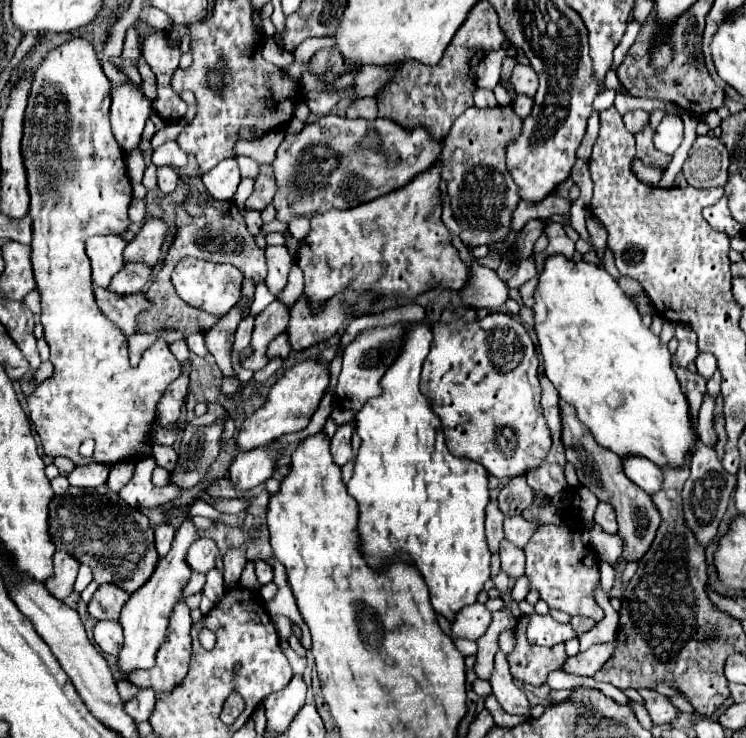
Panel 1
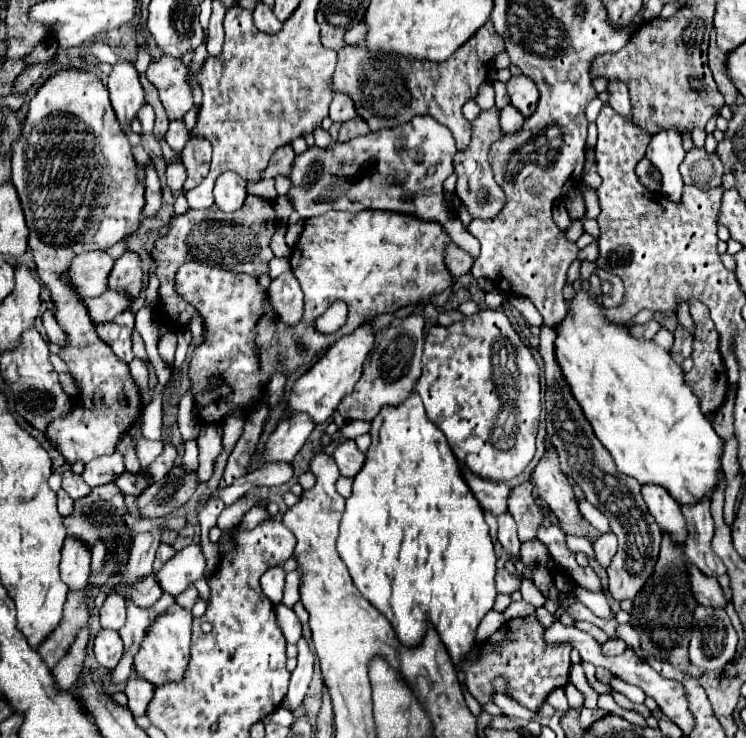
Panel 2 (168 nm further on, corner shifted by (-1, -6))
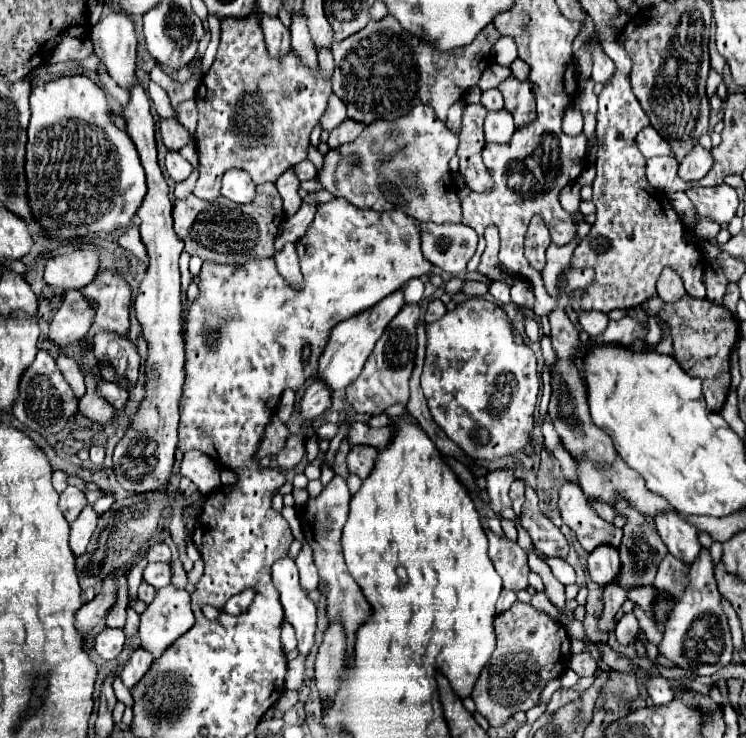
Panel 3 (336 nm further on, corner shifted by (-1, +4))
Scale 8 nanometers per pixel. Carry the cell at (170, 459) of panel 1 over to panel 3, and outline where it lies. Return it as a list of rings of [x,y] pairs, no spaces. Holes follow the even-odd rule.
[[[140,84],[130,88],[130,102],[122,106],[122,116],[126,120],[126,132],[132,138],[142,168],[148,180],[148,194],[138,208],[140,216],[140,234],[148,252],[148,274],[138,288],[134,302],[136,318],[142,326],[142,336],[148,344],[148,356],[144,362],[146,368],[146,394],[138,406],[138,412],[132,416],[126,436],[114,448],[114,472],[120,486],[132,494],[144,494],[162,490],[170,482],[174,450],[178,442],[178,400],[182,394],[184,372],[184,322],[182,322],[182,298],[180,298],[180,270],[178,256],[184,250],[182,240],[172,230],[172,204],[168,198],[168,184],[158,166],[156,158],[156,140],[154,140],[154,120],[150,114],[148,94]]]

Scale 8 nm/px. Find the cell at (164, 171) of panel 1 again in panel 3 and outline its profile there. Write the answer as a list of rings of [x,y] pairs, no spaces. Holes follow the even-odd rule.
[[[168,152],[166,156],[166,170],[168,170],[168,176],[176,182],[182,182],[190,176],[192,172],[192,166],[186,158],[182,158],[178,152]]]

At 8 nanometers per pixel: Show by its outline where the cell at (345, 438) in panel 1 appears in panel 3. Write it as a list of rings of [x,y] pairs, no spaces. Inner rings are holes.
[[[354,446],[348,452],[348,470],[364,480],[372,472],[374,462],[376,462],[376,456],[378,456],[378,450],[376,448],[370,448],[370,446]]]

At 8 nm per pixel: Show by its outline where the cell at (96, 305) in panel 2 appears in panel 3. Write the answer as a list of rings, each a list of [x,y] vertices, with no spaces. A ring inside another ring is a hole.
[[[70,290],[50,322],[48,340],[58,348],[66,348],[86,336],[92,326],[92,318],[94,306],[86,302],[78,290]]]

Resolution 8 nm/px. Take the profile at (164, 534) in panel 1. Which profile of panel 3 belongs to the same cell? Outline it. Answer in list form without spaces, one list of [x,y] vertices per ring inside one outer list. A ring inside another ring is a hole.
[[[160,542],[160,544],[152,544],[148,548],[148,562],[170,562],[170,548]]]

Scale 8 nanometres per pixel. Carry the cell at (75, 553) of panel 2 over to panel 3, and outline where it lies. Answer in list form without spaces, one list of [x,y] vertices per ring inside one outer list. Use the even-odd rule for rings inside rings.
[[[88,504],[82,510],[82,514],[70,524],[70,550],[76,556],[82,556],[82,550],[86,550],[86,544],[90,542],[90,536],[96,528],[96,522],[98,522],[98,514]]]

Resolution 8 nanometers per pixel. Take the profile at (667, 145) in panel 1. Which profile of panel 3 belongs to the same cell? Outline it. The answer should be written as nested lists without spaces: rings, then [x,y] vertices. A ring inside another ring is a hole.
[[[646,126],[636,134],[636,144],[638,144],[638,150],[642,152],[644,158],[672,154],[670,144],[652,126]]]

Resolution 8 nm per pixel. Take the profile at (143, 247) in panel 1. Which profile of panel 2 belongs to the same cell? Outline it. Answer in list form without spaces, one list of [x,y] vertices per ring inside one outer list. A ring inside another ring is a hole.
[[[126,250],[114,264],[114,270],[110,272],[110,288],[120,288],[130,294],[130,298],[138,298],[138,292],[142,290],[142,260],[136,252]]]

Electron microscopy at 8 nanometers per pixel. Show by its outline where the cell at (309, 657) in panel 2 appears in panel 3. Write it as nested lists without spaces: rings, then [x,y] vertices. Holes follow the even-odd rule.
[[[280,558],[272,566],[272,580],[280,592],[286,620],[294,626],[298,638],[298,652],[308,656],[314,646],[316,632],[316,604],[300,586],[298,568],[292,558]]]

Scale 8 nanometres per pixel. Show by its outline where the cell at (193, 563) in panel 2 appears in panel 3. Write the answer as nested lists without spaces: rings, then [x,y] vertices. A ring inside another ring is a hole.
[[[150,562],[146,568],[144,568],[144,574],[142,574],[144,582],[154,586],[156,590],[158,588],[164,588],[170,584],[170,564],[162,564],[162,562]]]

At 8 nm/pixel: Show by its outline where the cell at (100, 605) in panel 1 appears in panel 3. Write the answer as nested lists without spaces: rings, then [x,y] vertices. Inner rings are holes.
[[[118,576],[120,590],[118,590],[118,604],[108,612],[106,626],[108,628],[124,628],[126,624],[126,598],[128,598],[128,584],[126,576]]]

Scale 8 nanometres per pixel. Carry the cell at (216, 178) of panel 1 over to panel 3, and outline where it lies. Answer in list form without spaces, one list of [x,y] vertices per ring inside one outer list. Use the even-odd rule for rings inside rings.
[[[232,168],[222,178],[222,196],[236,204],[248,204],[256,196],[256,184],[250,180],[248,172]]]

